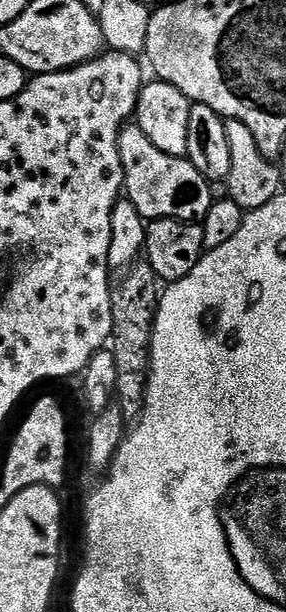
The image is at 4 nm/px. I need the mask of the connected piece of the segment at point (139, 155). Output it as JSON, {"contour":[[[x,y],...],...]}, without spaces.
{"contour":[[[137,124],[122,127],[118,137],[120,148],[120,164],[125,197],[136,204],[136,212],[147,220],[155,218],[171,218],[181,222],[201,223],[208,208],[213,204],[209,192],[209,182],[185,158],[168,156],[168,152],[160,152],[148,136],[144,136]]]}

